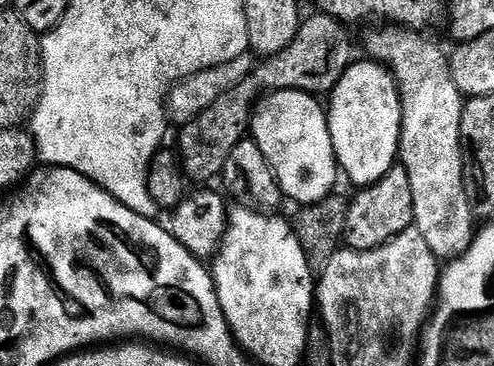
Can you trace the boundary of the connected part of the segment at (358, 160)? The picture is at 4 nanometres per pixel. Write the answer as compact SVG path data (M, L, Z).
M353 62L330 93L332 107L328 111L328 128L332 131L332 144L336 150L339 170L357 183L357 188L371 187L391 167L397 166L402 151L404 108L402 91L396 76L382 63Z

